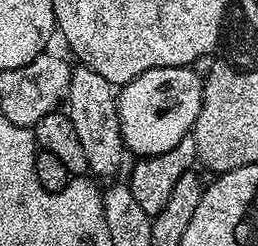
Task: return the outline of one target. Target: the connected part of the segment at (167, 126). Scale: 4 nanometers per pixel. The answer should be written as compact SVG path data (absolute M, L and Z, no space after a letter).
M190 66L152 68L117 91L120 132L127 151L134 156L168 152L194 129L194 121L202 103L200 74Z

